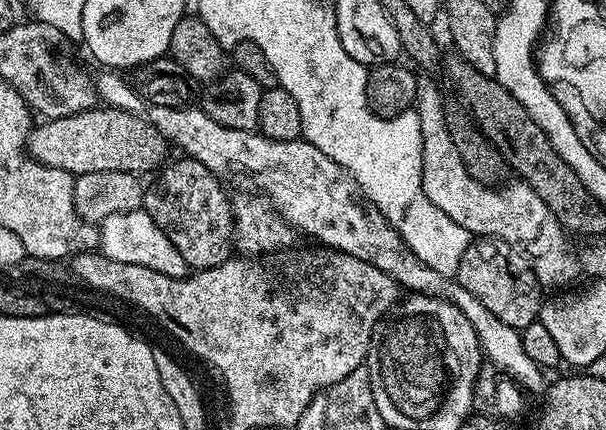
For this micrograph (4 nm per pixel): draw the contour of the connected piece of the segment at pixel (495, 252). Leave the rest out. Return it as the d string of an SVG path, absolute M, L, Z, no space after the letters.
M492 238L474 239L463 254L463 262L459 262L459 270L455 279L463 286L463 290L475 294L475 298L479 298L479 302L483 302L483 306L487 306L487 310L491 310L491 314L499 318L499 322L507 322L507 326L520 330L531 326L531 322L539 319L543 295L541 296L542 289L532 279L529 279L530 281L517 280L512 266L509 265L509 256L511 257L511 249L507 242Z

